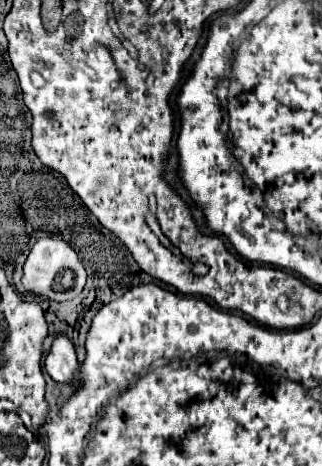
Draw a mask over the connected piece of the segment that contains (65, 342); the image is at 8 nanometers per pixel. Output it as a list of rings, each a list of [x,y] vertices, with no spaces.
[[[57,335],[53,339],[53,345],[45,357],[45,369],[51,375],[51,379],[59,383],[71,381],[75,377],[79,363],[77,363],[73,343],[65,335]]]

